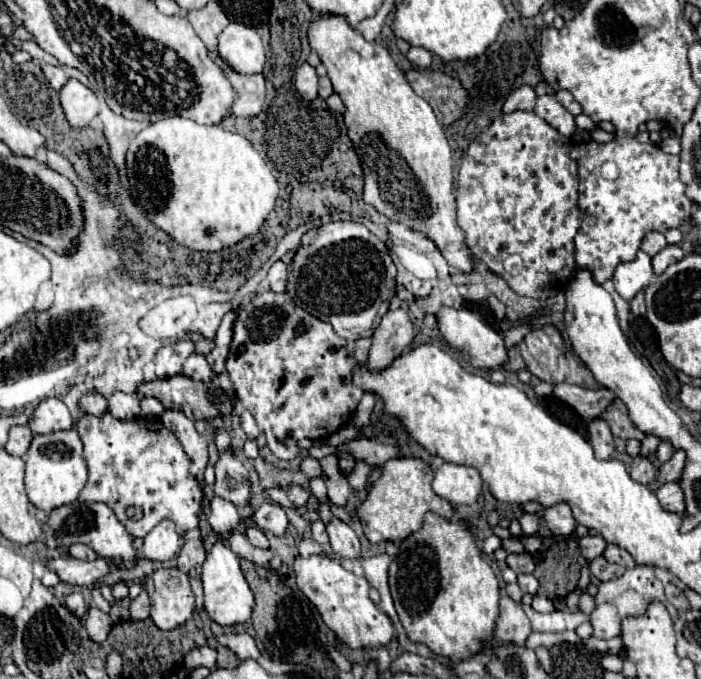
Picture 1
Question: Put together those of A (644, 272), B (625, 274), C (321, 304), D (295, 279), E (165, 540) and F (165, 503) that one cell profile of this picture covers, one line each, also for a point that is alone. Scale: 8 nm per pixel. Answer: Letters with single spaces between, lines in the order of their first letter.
A B
C D
E
F

